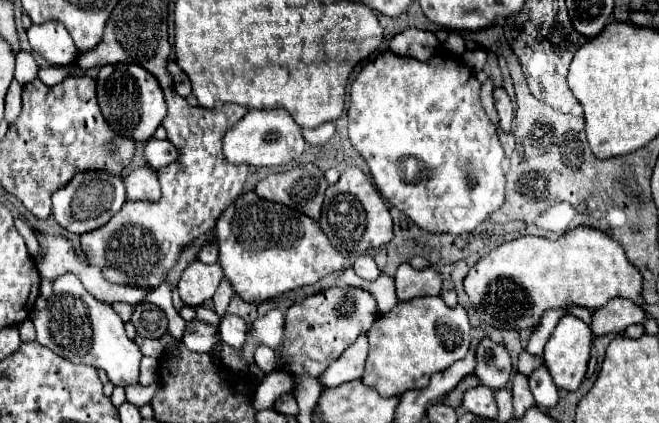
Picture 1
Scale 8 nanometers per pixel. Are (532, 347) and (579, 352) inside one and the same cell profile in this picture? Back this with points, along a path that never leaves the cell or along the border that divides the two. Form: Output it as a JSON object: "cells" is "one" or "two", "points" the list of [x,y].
{"cells":"two","points":[[542,356],[545,345],[553,334],[559,319],[569,314]]}

